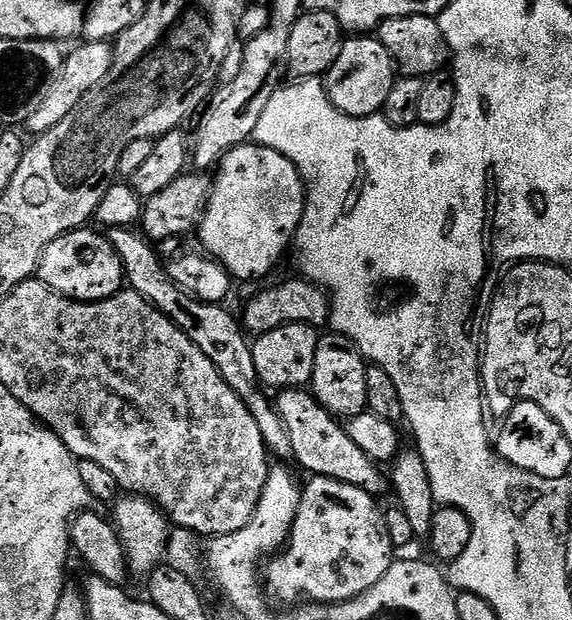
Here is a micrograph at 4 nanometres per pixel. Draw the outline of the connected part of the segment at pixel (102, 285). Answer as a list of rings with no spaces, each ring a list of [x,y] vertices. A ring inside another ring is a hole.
[[[90,227],[74,229],[48,243],[48,247],[44,247],[36,277],[52,291],[73,301],[103,301],[124,289],[120,255],[116,255],[109,239],[103,234],[101,237],[93,233]]]

